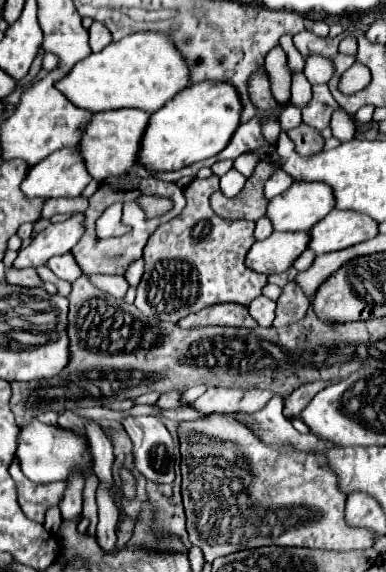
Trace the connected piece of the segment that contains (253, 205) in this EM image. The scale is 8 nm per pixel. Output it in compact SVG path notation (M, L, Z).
M261 160L254 171L254 175L246 181L246 187L234 197L228 199L224 195L212 195L210 203L212 209L218 217L224 219L250 219L250 221L258 221L268 207L266 197L262 195L262 187L266 183L266 179L270 177L276 170L275 165L270 161Z

